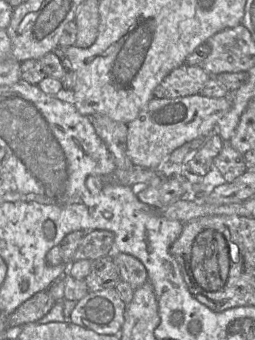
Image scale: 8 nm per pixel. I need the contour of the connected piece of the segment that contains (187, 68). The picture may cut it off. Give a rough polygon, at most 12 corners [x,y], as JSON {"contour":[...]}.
{"contour":[[183,64],[154,89],[156,98],[200,95],[211,78]]}

